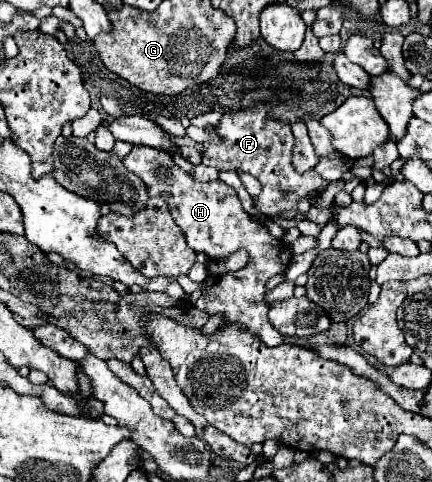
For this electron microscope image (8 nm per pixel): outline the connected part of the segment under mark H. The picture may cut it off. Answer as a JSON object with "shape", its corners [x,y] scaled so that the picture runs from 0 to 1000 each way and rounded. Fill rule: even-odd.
{"shape":[[[313,301],[285,338],[303,359],[322,363],[340,380],[340,396],[350,409],[368,409],[377,400],[396,405],[387,417],[391,438],[405,463],[428,483],[433,508],[447,521],[470,521],[484,537],[521,537],[549,517],[576,521],[581,541],[572,546],[572,554],[544,566],[512,571],[498,583],[498,591],[479,608],[470,608],[470,616],[461,616],[451,637],[475,645],[484,658],[516,654],[525,666],[521,674],[549,674],[576,687],[618,720],[650,716],[650,695],[627,678],[618,662],[623,633],[613,629],[613,587],[623,575],[664,562],[674,541],[674,512],[650,496],[627,492],[600,454],[581,454],[563,438],[558,417],[539,388],[521,384],[516,376],[465,380],[442,371],[428,355],[419,355],[400,338],[400,330],[382,313],[368,313],[359,305]]]}

